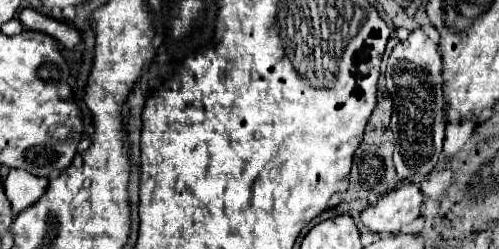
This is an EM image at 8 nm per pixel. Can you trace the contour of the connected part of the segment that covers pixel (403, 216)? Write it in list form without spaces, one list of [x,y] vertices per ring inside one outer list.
[[[415,184],[401,186],[395,192],[385,192],[375,204],[361,212],[361,222],[371,232],[399,232],[421,214],[423,194]]]

